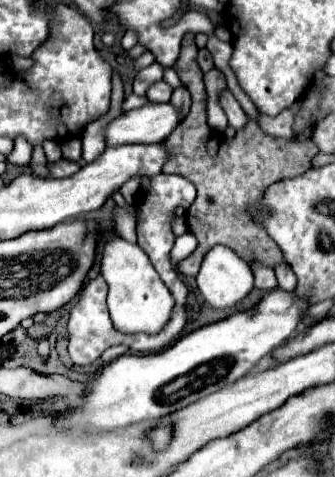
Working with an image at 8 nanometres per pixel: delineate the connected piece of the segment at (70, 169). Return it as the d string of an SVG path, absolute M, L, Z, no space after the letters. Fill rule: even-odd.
M61 157L61 159L59 159L59 161L55 161L55 163L47 161L47 169L49 169L49 173L51 173L51 175L55 175L55 177L73 175L73 173L75 173L79 167L81 167L79 163L69 161L69 159L65 159L65 157Z

